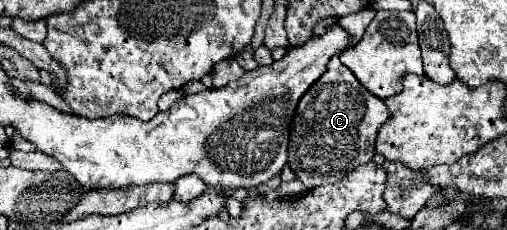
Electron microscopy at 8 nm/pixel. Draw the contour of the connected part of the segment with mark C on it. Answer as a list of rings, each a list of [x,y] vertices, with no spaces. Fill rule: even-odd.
[[[332,57],[328,71],[304,93],[296,107],[290,125],[288,165],[294,171],[316,169],[316,187],[338,183],[350,171],[372,161],[376,153],[376,133],[388,117],[386,103],[370,95],[348,67],[344,67],[338,57]]]

